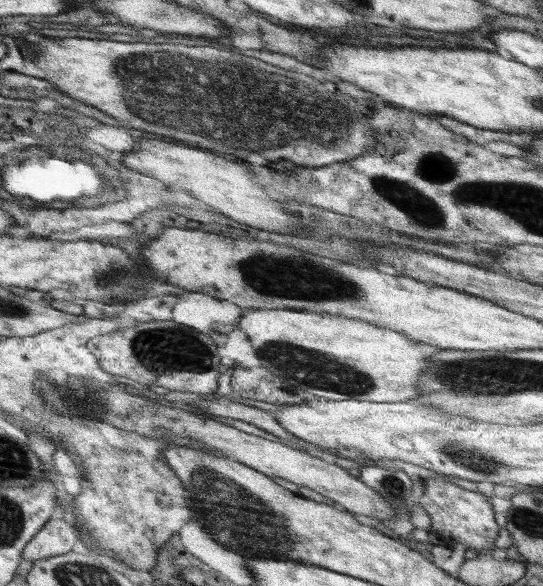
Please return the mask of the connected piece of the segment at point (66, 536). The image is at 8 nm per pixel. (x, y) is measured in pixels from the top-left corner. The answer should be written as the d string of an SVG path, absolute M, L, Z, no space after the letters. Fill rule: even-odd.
M60 516L55 517L44 525L27 547L24 547L24 558L34 562L69 553L78 540L78 535L75 523L68 523Z

